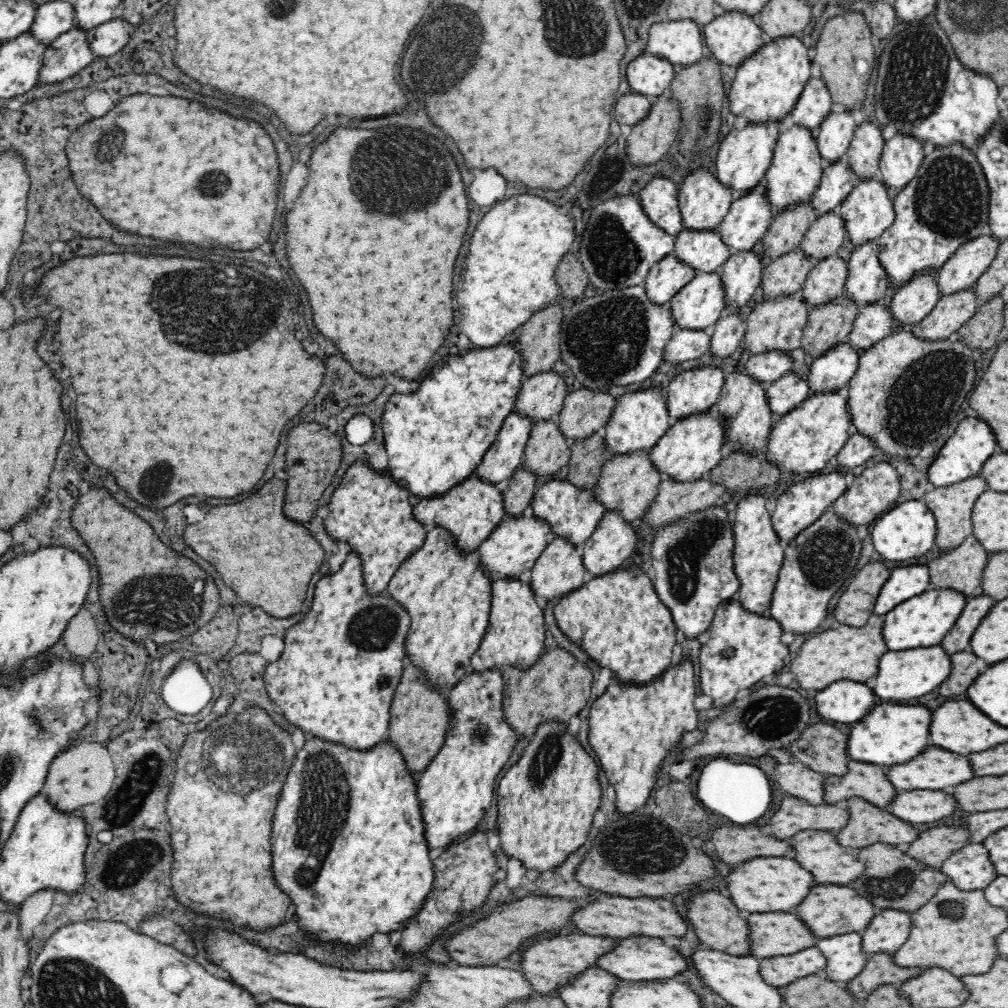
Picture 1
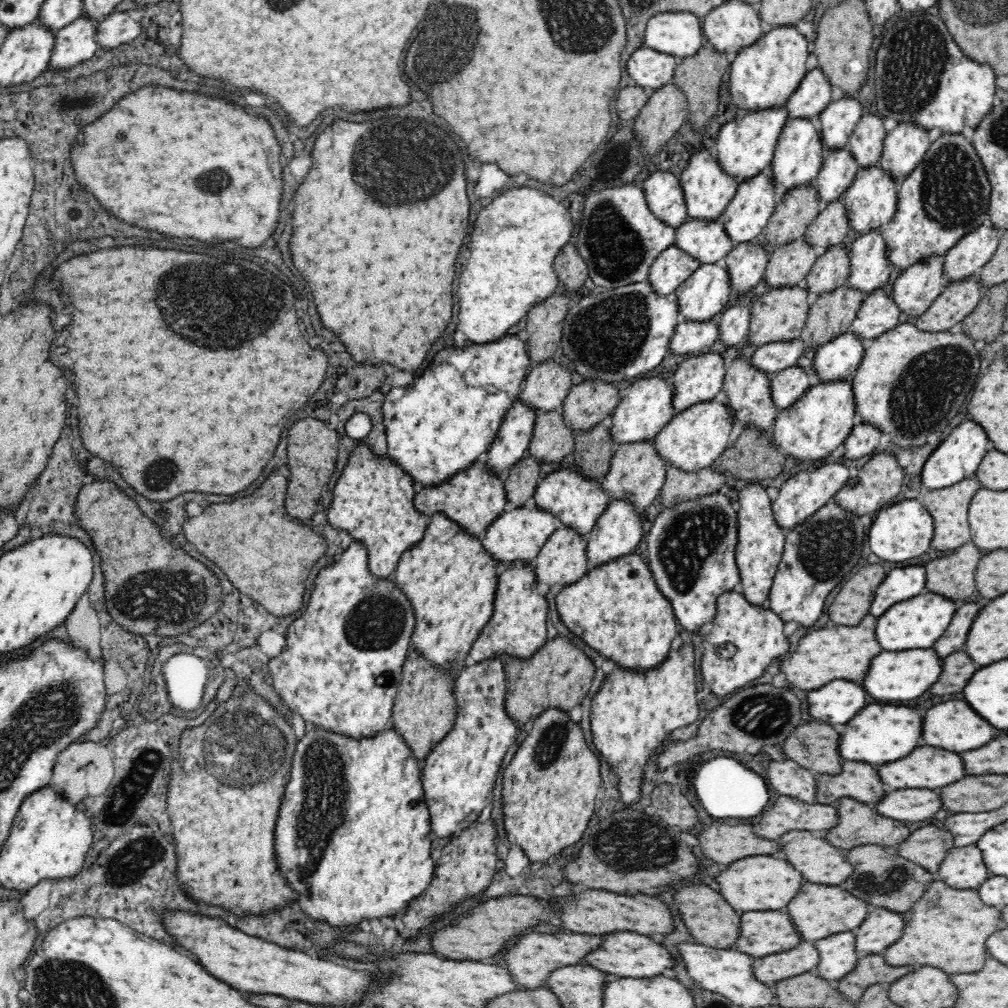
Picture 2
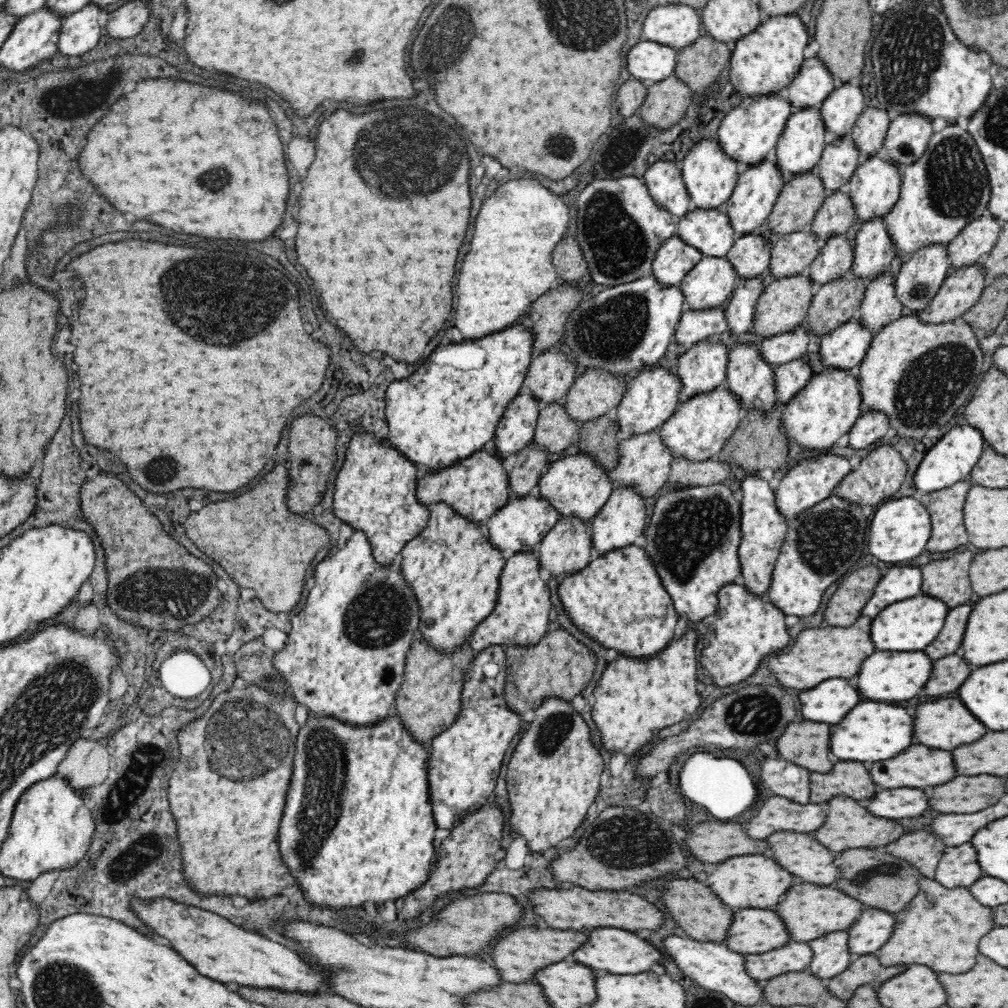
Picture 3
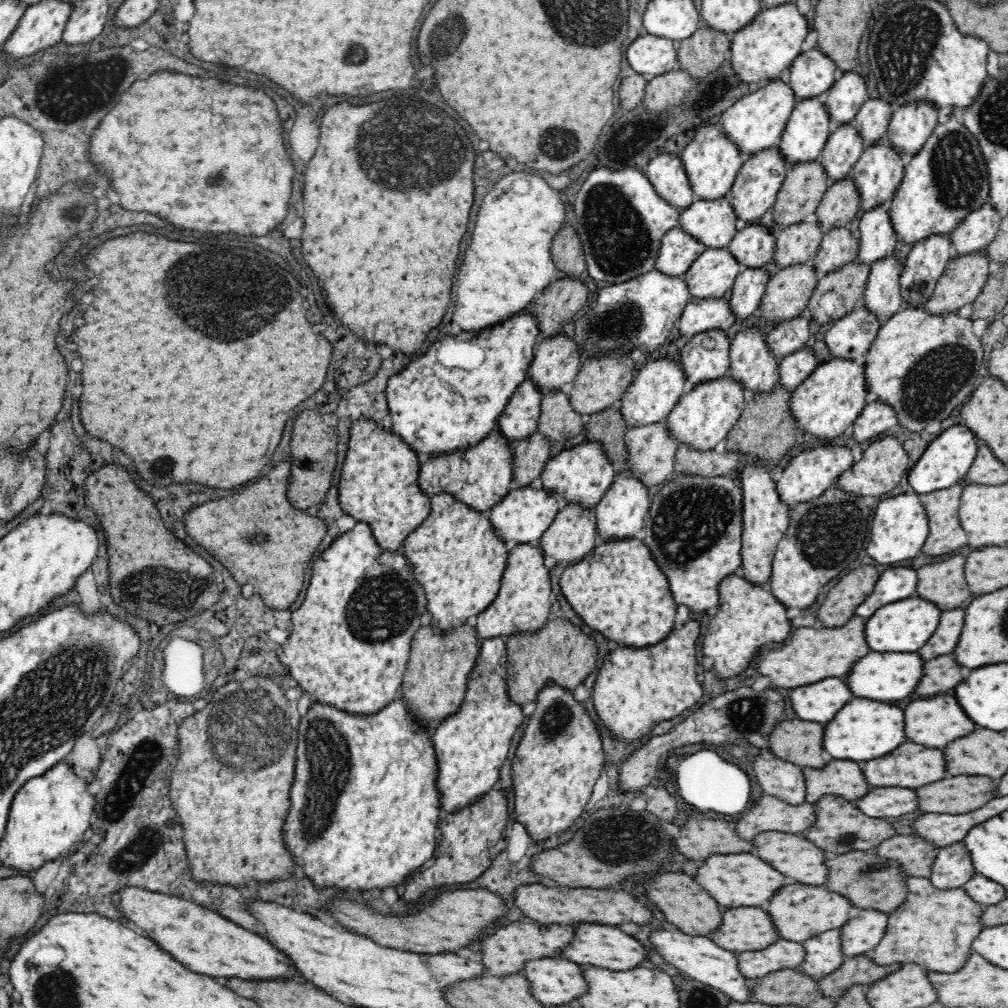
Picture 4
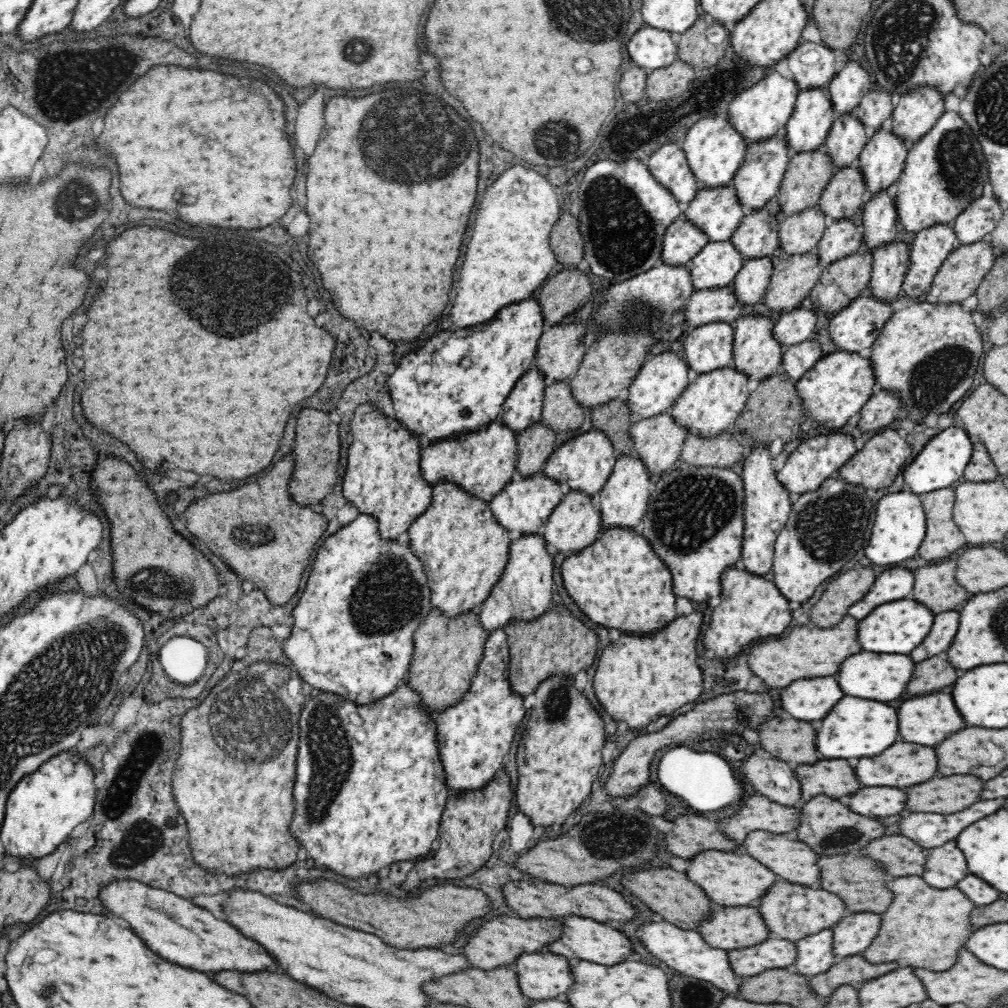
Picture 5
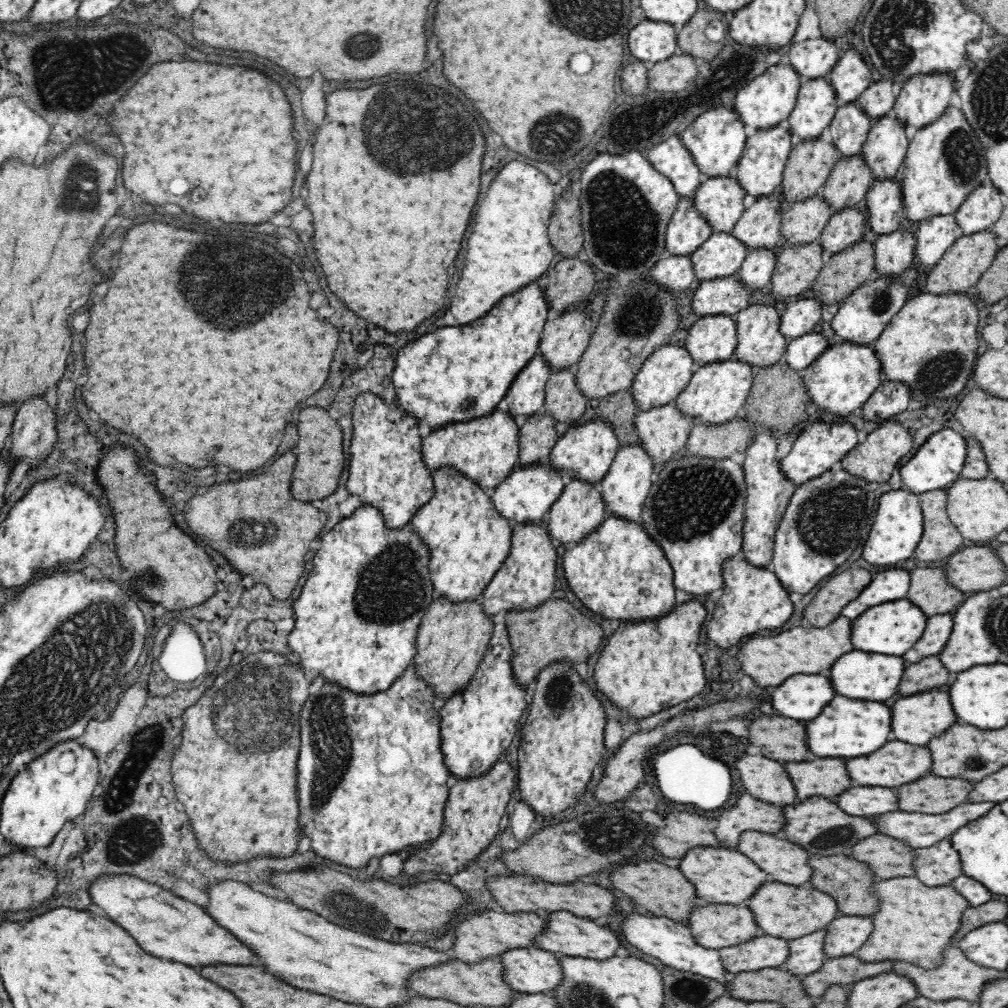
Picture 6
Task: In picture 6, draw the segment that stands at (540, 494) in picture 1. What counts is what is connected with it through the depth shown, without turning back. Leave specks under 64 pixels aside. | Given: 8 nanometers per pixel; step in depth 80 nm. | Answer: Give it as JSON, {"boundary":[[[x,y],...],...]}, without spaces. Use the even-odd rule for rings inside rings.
{"boundary":[[[591,415],[589,421],[582,425],[572,425],[561,436],[551,450],[546,462],[552,469],[562,473],[566,480],[584,481],[590,485],[598,486],[598,483],[606,476],[612,461],[618,452],[618,439],[610,423],[600,421]]]}

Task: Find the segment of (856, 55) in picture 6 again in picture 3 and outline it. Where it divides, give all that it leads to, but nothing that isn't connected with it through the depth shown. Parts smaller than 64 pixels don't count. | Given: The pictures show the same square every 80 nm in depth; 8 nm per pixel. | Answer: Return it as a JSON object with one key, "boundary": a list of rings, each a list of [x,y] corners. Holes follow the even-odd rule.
{"boundary":[[[846,83],[832,91],[820,108],[829,141],[842,140],[851,135],[864,109],[864,94],[858,83]]]}

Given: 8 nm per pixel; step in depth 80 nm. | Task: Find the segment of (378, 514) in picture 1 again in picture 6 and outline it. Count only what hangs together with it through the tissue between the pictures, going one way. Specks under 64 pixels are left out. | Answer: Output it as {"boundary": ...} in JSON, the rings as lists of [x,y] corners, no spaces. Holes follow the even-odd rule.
{"boundary":[[[362,393],[356,398],[352,408],[353,437],[349,447],[350,464],[346,489],[350,495],[358,497],[360,504],[372,505],[382,513],[384,525],[388,529],[399,529],[410,524],[413,516],[424,506],[435,493],[433,474],[422,462],[422,441],[418,431],[418,421],[406,415],[396,400],[387,405],[384,400],[372,393]]]}

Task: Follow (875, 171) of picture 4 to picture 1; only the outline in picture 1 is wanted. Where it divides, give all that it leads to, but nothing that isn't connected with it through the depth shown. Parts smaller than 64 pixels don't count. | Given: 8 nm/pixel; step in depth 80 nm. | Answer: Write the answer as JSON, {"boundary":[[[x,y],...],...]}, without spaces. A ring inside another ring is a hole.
{"boundary":[[[872,179],[858,182],[850,196],[842,202],[838,213],[844,221],[846,238],[853,248],[878,240],[879,236],[892,226],[895,221],[892,198],[893,196],[889,195],[889,191],[881,180]]]}

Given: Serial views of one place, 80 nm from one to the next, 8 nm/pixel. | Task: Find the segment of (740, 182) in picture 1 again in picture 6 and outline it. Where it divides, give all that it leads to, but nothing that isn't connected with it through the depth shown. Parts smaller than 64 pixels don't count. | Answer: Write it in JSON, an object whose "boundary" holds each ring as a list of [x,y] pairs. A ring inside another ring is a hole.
{"boundary":[[[790,65],[771,66],[736,93],[731,102],[731,110],[734,110],[734,113],[738,115],[743,126],[749,126],[757,132],[776,128],[788,120],[795,107],[801,83],[800,75]]]}

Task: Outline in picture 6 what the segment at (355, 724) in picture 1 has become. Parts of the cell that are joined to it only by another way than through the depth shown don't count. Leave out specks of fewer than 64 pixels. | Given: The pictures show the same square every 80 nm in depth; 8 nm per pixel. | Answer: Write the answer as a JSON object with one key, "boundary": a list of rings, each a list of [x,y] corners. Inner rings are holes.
{"boundary":[[[361,504],[352,513],[352,516],[341,520],[327,535],[320,536],[315,544],[315,556],[312,564],[314,564],[314,568],[309,572],[306,585],[294,601],[295,628],[287,636],[287,646],[292,653],[298,654],[298,658],[300,658],[297,664],[304,672],[314,671],[318,673],[324,683],[340,685],[340,687],[356,693],[356,695],[371,695],[387,691],[400,676],[404,676],[404,672],[407,672],[410,664],[412,664],[414,656],[416,656],[418,628],[426,610],[430,608],[430,604],[435,600],[434,587],[432,587],[432,581],[430,581],[430,569],[428,569],[428,549],[424,548],[422,539],[414,533],[410,528],[410,524],[399,529],[388,529],[384,525],[382,513],[378,509],[372,507],[372,505]]]}

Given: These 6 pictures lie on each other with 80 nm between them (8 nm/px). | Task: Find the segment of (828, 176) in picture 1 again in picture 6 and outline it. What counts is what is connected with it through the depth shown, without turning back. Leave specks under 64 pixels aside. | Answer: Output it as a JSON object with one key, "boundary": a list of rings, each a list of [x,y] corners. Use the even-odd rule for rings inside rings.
{"boundary":[[[856,102],[837,108],[828,130],[841,160],[861,154],[871,128],[870,119],[860,111]]]}

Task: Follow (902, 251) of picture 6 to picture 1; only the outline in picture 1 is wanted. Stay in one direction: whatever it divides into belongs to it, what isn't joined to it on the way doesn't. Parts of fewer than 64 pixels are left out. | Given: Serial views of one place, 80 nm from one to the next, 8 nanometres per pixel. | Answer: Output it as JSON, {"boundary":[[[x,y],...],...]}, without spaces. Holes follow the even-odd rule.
{"boundary":[[[884,303],[862,307],[853,322],[848,343],[856,353],[862,354],[879,340],[890,336],[892,324],[894,324],[892,313]]]}

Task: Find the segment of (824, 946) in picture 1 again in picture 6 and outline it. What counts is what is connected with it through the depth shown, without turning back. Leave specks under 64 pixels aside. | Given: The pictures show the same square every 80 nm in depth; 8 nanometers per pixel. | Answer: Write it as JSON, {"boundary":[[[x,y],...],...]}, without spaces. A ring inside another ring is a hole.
{"boundary":[[[817,930],[799,939],[789,940],[790,956],[786,961],[788,972],[801,977],[816,972],[828,960],[823,949],[826,935],[827,930]]]}

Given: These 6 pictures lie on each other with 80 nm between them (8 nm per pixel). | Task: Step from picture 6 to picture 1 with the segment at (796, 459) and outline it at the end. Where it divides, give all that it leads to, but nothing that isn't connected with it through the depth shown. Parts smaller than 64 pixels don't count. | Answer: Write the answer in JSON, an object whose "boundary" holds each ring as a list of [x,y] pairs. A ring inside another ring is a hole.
{"boundary":[[[836,471],[826,475],[809,476],[804,482],[798,482],[790,486],[776,500],[776,509],[771,516],[772,528],[780,537],[780,544],[786,546],[791,540],[800,536],[801,532],[816,522],[826,511],[830,510],[846,491],[844,471]]]}

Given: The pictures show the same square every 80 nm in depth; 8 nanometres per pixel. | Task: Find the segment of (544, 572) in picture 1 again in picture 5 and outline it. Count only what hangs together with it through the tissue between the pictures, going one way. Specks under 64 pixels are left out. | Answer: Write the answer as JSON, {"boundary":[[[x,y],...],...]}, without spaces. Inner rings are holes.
{"boundary":[[[569,491],[563,501],[554,508],[548,522],[542,528],[544,542],[556,552],[580,552],[596,542],[602,532],[600,513],[594,510],[592,500],[584,491]]]}

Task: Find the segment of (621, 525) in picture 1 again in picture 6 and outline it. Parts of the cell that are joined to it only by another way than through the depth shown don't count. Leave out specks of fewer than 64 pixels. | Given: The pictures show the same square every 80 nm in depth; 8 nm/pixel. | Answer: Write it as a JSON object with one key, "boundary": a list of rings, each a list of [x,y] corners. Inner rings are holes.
{"boundary":[[[640,445],[619,447],[606,476],[598,483],[607,517],[620,517],[639,523],[644,503],[652,486],[652,474],[654,474],[654,465],[648,453]]]}

